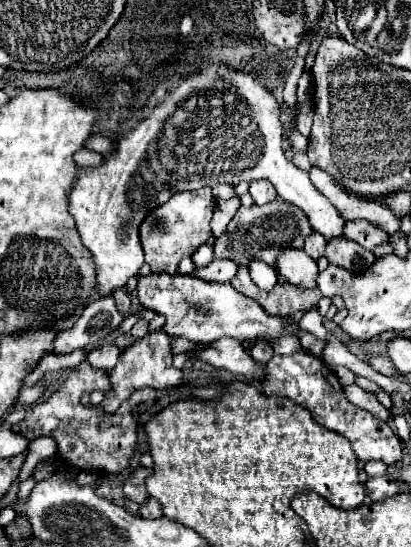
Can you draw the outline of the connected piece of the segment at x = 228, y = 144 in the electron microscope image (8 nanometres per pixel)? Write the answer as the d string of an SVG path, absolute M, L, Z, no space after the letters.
M202 63L200 69L184 79L168 79L154 87L142 111L120 123L116 149L104 157L100 167L78 169L76 185L68 195L68 211L76 221L76 231L84 247L92 253L96 265L96 293L100 297L112 295L122 289L130 277L138 273L144 263L144 251L138 235L140 223L146 219L146 211L164 205L176 191L194 191L206 185L240 183L254 179L268 179L278 185L278 195L298 205L310 219L312 227L328 241L344 237L346 219L340 211L310 183L308 171L298 169L282 151L282 123L280 123L278 99L246 71L236 71L224 63Z

